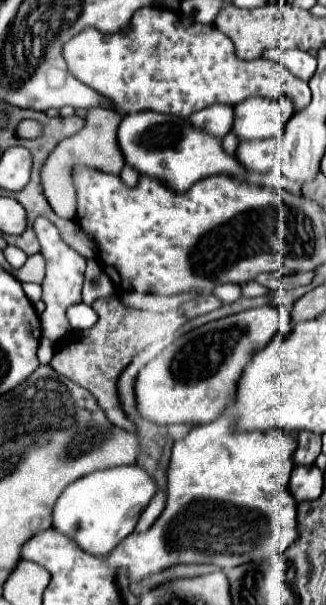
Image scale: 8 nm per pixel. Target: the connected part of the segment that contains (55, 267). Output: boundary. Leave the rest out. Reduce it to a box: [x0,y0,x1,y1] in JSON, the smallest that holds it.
[34,217,86,343]

